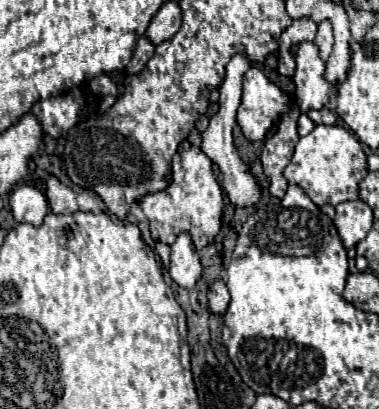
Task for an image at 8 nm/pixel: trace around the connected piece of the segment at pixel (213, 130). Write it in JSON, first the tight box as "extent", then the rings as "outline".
{"extent":[202,54,262,208],"outline":[[[240,54],[230,60],[230,64],[226,66],[226,78],[220,86],[220,102],[218,102],[220,110],[216,116],[210,118],[210,126],[202,134],[202,152],[220,166],[222,186],[224,186],[230,202],[240,208],[250,208],[250,206],[256,206],[258,202],[262,202],[262,188],[260,188],[256,176],[250,172],[250,166],[246,162],[242,162],[242,158],[234,146],[234,140],[232,140],[232,126],[236,124],[236,110],[240,106],[240,96],[242,96],[242,76],[250,66],[252,64]]]}

